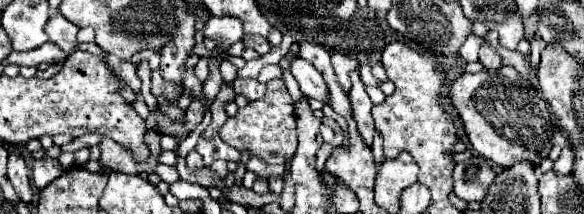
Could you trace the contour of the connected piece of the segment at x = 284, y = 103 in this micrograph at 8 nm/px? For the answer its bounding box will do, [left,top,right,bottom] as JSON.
[219,79,297,165]

